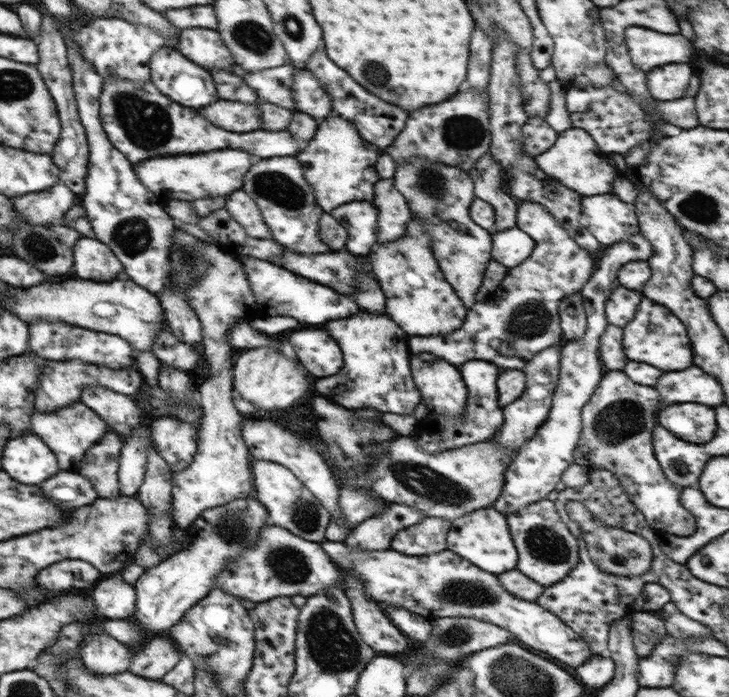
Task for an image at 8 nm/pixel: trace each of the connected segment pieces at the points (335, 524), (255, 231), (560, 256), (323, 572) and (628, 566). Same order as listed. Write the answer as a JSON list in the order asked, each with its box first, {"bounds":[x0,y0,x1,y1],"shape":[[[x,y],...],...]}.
[{"bounds":[240,415,353,543],"shape":[[[244,415],[240,433],[242,433],[242,438],[253,451],[252,457],[260,461],[271,461],[288,467],[306,485],[306,488],[313,492],[318,502],[331,514],[325,540],[344,543],[353,528],[346,525],[346,519],[342,517],[342,511],[340,511],[340,505],[338,505],[338,496],[340,496],[341,492],[339,481],[333,468],[330,467],[329,463],[325,462],[322,456],[319,456],[313,445],[290,430],[275,425],[270,418],[260,419]]]},{"bounds":[224,189,272,241],"shape":[[[239,189],[228,195],[224,209],[246,229],[250,237],[272,241],[272,231],[266,225],[260,208],[244,190]]]},{"bounds":[409,202,594,370],"shape":[[[520,202],[517,207],[517,227],[534,240],[535,246],[530,256],[518,266],[509,268],[499,288],[472,306],[462,327],[446,336],[411,337],[409,348],[413,355],[430,352],[456,366],[461,366],[470,359],[484,359],[493,362],[502,370],[521,370],[536,353],[564,342],[558,315],[560,301],[582,290],[582,286],[594,272],[594,258],[590,251],[582,249],[569,236],[568,231],[546,211],[546,208],[536,202]]]},{"bounds":[214,524,344,603],"shape":[[[266,524],[260,530],[256,546],[244,550],[234,562],[230,562],[218,574],[214,586],[234,596],[258,603],[296,594],[308,598],[332,586],[342,588],[343,583],[344,573],[330,560],[320,543],[300,538],[282,526]]]},{"bounds":[566,502,653,577],"shape":[[[568,502],[566,511],[570,513],[570,518],[574,519],[575,524],[582,527],[590,557],[602,571],[618,577],[648,574],[648,569],[652,566],[653,550],[651,544],[642,538],[642,535],[606,526],[604,522],[596,520],[592,516],[592,510],[586,510],[582,502]]]}]

